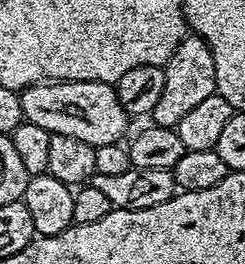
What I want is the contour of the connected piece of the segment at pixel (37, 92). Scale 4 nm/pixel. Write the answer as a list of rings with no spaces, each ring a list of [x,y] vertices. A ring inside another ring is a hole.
[[[56,81],[29,85],[27,89],[21,90],[20,96],[23,118],[36,123],[36,127],[44,127],[44,131],[51,134],[72,135],[72,139],[84,139],[84,143],[95,147],[119,143],[127,136],[128,114],[120,103],[117,88],[108,83]]]

